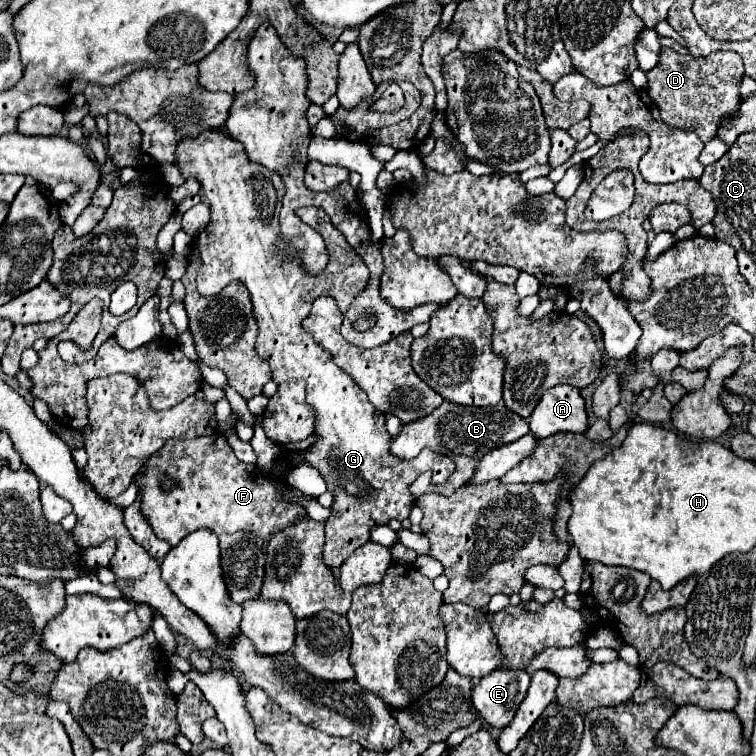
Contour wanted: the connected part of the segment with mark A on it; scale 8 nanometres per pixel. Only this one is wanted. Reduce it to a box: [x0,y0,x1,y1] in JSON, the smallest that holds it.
[529,384,589,438]

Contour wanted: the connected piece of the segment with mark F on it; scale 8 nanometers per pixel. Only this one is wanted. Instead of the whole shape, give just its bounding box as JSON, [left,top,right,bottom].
[135,432,305,604]

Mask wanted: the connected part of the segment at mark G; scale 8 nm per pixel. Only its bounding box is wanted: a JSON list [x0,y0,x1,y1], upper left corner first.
[177,132,455,568]

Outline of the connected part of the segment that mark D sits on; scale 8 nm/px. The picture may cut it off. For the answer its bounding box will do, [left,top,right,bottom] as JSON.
[647,48,743,142]

